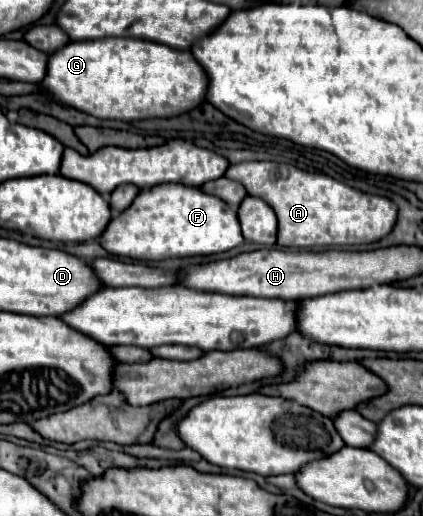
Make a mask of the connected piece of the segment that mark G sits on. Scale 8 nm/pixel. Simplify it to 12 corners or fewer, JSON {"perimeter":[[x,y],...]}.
{"perimeter":[[68,42],[42,84],[102,120],[170,118],[204,100],[188,50]]}

